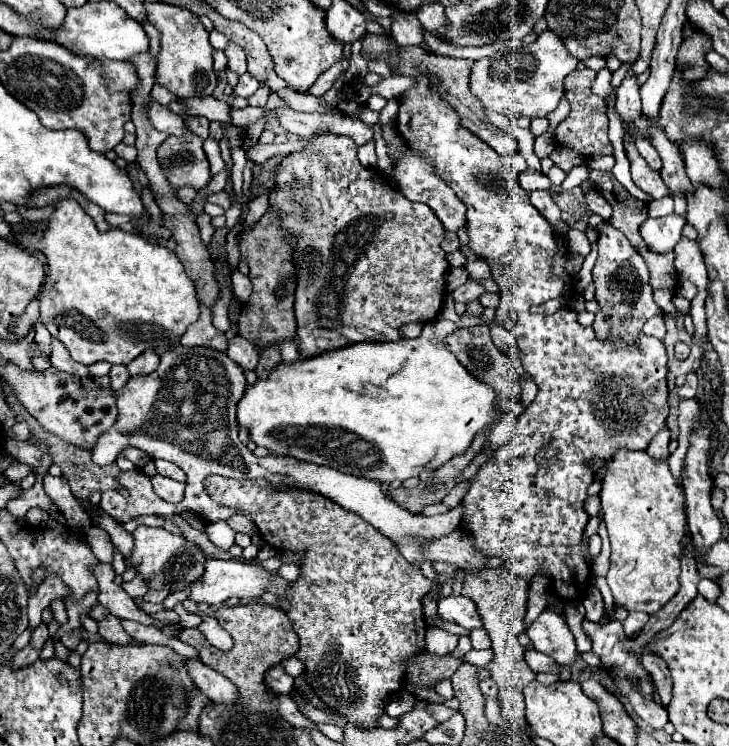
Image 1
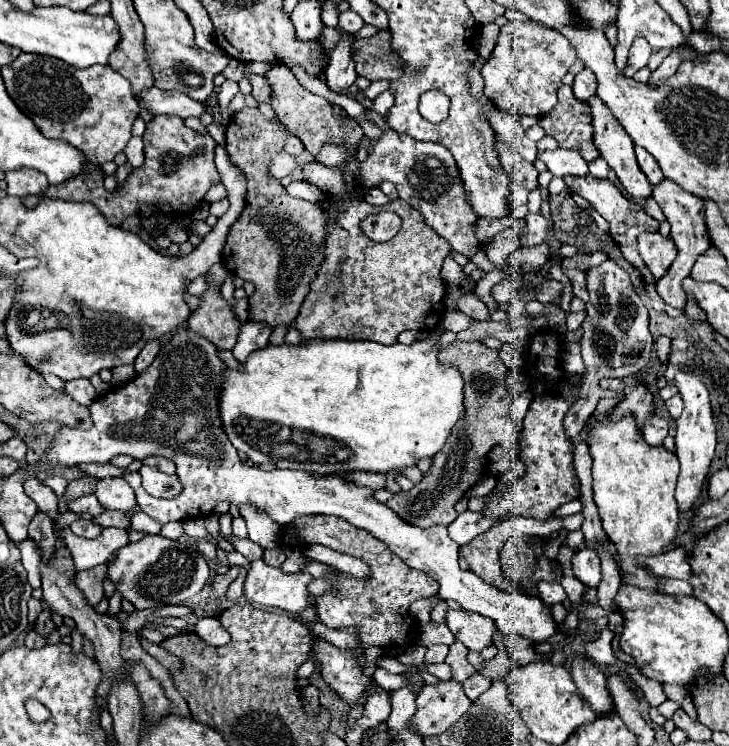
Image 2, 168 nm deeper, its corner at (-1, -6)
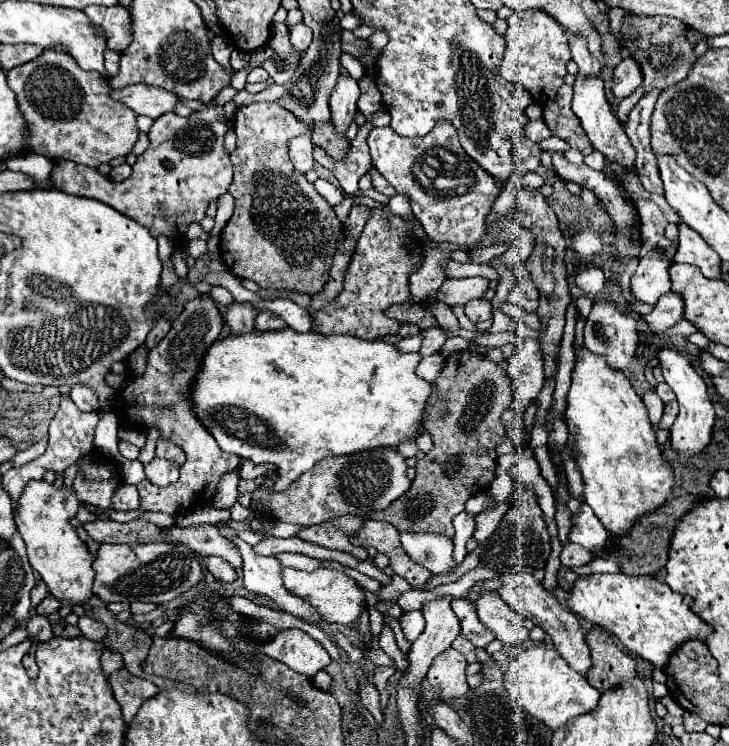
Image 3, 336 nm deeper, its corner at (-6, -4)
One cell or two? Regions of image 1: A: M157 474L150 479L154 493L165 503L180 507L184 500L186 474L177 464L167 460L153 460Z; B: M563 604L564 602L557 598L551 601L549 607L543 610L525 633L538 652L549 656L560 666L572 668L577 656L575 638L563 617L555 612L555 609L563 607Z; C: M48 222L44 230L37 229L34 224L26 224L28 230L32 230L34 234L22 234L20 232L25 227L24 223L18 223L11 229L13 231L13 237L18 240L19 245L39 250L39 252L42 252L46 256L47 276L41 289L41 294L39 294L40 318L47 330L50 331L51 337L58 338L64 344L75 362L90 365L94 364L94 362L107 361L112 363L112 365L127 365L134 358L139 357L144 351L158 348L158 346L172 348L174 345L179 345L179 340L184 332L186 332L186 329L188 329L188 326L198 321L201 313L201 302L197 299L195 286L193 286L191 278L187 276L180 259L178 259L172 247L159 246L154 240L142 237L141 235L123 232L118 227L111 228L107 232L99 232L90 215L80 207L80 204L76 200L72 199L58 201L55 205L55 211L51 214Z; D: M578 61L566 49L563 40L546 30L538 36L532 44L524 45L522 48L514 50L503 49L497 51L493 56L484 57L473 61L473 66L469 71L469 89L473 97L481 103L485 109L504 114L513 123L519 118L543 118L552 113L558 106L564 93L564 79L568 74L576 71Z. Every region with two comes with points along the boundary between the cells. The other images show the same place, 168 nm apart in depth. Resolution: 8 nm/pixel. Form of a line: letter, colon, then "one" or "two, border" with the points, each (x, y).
A: two, border (157, 474), (159, 473), (184, 483)
B: one
C: one
D: one

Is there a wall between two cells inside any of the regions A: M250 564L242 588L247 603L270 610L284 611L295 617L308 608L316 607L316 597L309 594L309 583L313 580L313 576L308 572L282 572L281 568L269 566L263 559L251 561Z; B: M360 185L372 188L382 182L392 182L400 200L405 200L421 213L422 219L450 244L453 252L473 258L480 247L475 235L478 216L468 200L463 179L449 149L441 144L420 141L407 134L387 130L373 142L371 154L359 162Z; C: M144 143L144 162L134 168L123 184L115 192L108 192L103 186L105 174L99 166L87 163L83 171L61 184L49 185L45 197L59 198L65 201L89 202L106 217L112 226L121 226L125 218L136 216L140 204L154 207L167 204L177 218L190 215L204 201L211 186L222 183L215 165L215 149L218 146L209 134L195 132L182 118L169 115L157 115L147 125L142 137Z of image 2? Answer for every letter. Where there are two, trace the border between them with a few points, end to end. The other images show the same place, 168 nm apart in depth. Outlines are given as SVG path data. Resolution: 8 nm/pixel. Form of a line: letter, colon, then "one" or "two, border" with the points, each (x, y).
A: one
B: one
C: one

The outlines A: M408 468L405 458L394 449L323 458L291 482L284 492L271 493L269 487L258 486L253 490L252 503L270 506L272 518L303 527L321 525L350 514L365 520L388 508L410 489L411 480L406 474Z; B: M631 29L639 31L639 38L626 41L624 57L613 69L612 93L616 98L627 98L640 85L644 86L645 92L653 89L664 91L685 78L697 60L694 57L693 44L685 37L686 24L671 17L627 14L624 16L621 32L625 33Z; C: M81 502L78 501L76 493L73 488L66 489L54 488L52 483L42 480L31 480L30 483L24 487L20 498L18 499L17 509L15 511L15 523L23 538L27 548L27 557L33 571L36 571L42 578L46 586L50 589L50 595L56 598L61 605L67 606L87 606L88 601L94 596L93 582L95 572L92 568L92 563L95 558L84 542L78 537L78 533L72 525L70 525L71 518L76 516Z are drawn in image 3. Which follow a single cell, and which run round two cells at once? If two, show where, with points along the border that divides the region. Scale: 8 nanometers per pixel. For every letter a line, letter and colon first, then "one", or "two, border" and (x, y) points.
A: one
B: two, border (626, 52), (640, 66), (643, 84)
C: one

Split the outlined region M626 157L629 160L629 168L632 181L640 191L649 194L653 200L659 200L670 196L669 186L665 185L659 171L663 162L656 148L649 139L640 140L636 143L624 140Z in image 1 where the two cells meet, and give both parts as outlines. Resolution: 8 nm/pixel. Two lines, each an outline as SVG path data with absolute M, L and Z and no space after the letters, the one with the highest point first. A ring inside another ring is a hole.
M648 138L636 142L635 145L638 152L640 152L641 157L645 158L645 162L648 163L650 168L653 168L653 170L656 171L662 169L662 159L660 158L656 148L654 148L654 146L649 142Z
M624 140L624 149L626 157L629 160L629 168L632 181L640 191L649 194L653 200L659 200L670 196L669 186L665 185L662 175L659 171L653 170L645 162L645 158L641 157L640 152L636 149L635 143Z

